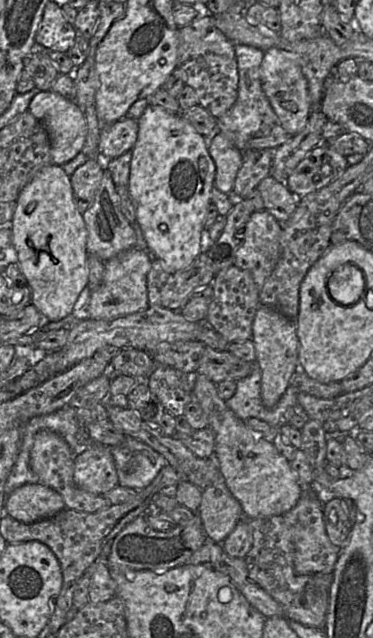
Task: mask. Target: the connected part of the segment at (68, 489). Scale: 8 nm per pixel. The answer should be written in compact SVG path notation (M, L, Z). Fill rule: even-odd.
M44 429L36 433L30 452L30 467L38 476L39 482L57 491L63 498L66 508L94 513L111 506L103 495L97 495L78 488L74 482L75 452L66 440L50 430Z

